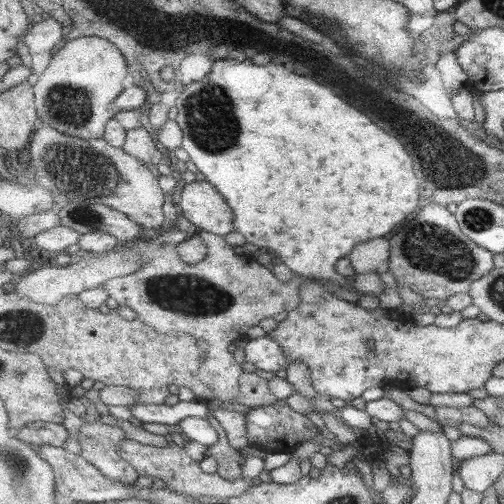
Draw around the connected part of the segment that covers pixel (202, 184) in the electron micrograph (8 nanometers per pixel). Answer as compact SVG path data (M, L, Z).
M207 180L187 183L183 187L181 214L199 231L227 236L236 230L236 214L225 197Z

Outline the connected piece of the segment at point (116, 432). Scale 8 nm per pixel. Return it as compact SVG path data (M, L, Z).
M98 420L86 422L80 430L83 445L81 456L94 464L107 478L123 484L133 484L140 472L120 456L118 444L124 440L125 432L117 425L102 424Z

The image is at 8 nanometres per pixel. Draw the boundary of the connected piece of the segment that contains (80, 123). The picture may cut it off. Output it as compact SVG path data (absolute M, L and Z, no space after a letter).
M78 36L66 43L53 57L50 65L38 78L34 86L36 107L41 125L55 128L65 135L84 139L98 139L106 135L107 124L115 113L110 113L111 104L123 93L123 82L129 76L125 56L109 40L97 36Z

